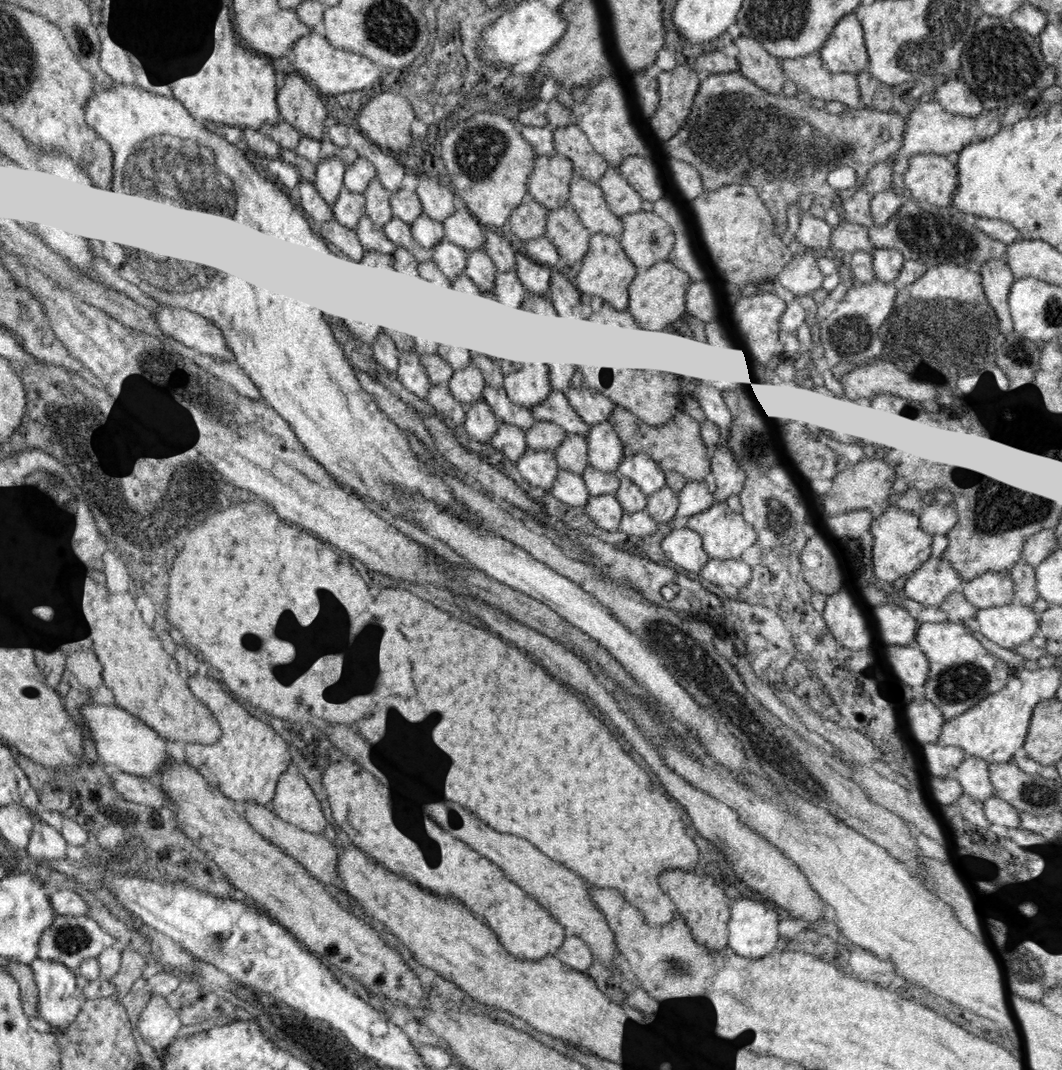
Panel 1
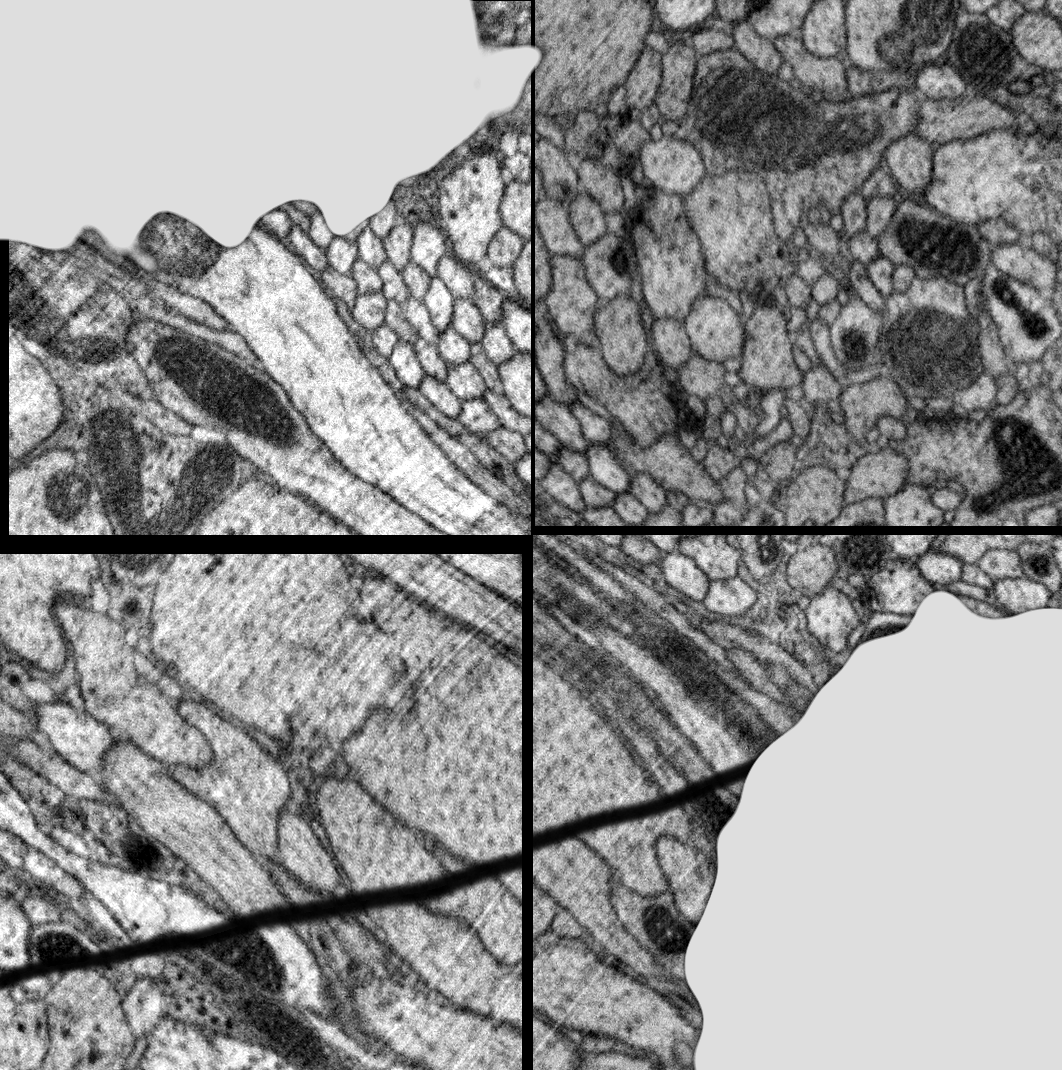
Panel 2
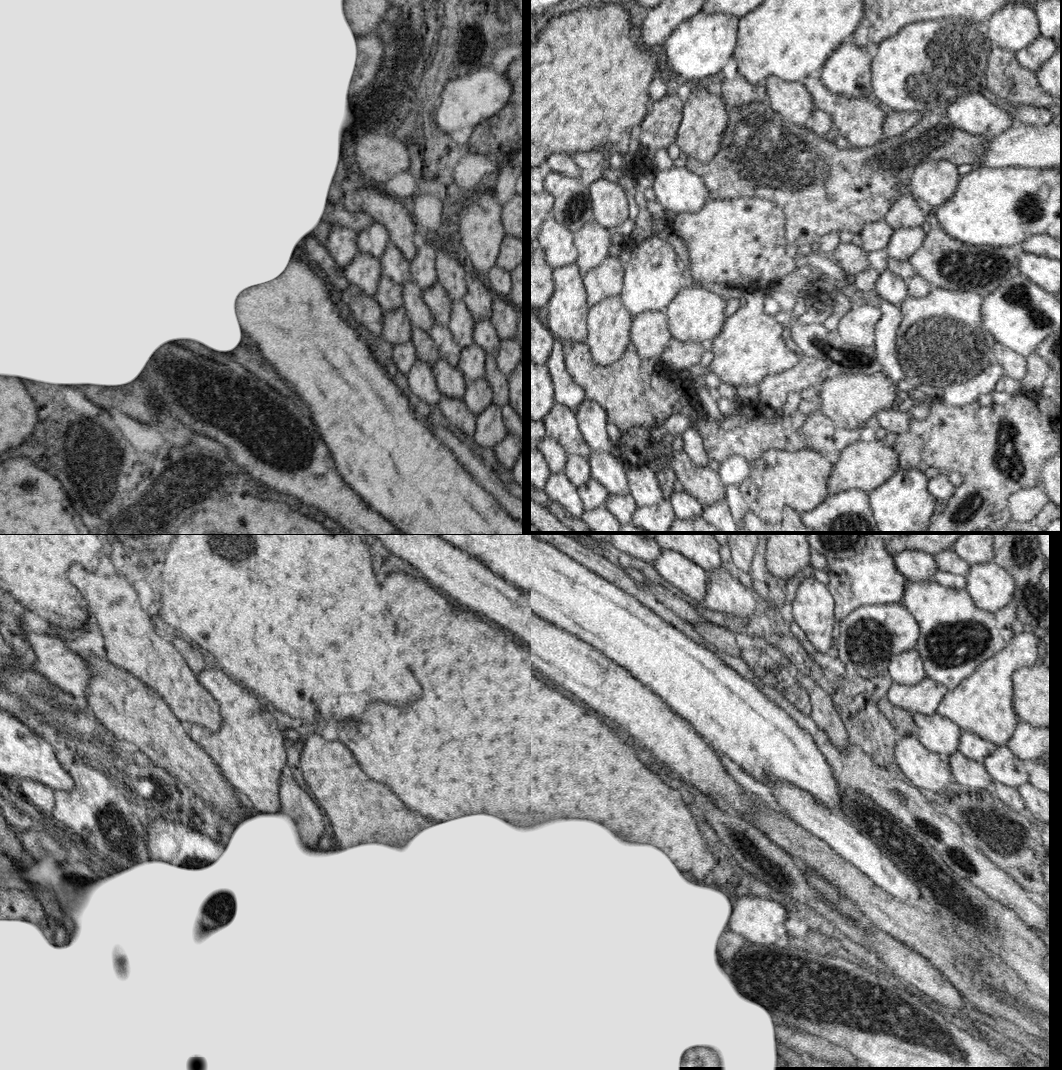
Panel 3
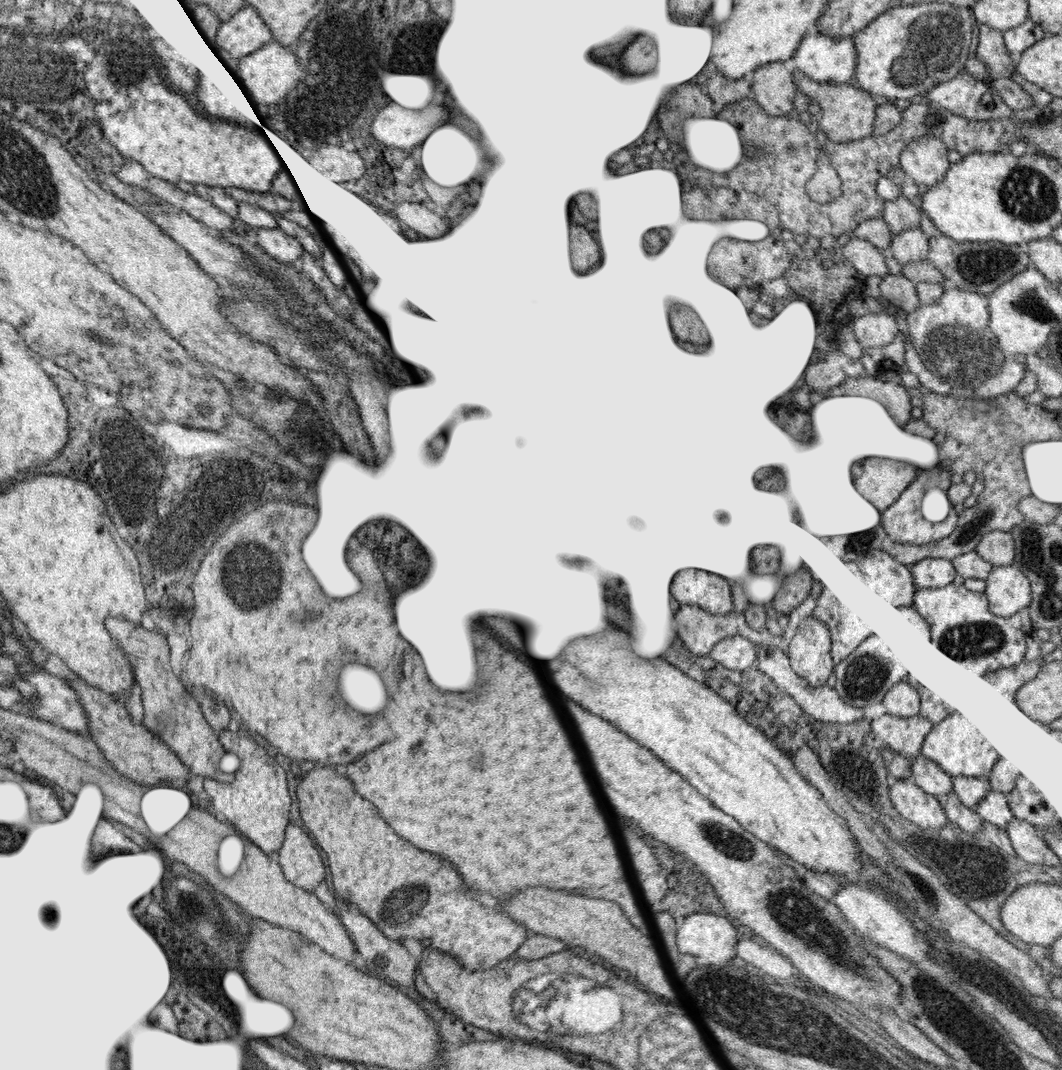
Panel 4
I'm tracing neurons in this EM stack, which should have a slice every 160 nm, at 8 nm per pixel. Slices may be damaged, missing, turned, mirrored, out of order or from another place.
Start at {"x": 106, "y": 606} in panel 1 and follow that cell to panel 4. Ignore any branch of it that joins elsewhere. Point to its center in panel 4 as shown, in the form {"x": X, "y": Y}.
{"x": 179, "y": 720}

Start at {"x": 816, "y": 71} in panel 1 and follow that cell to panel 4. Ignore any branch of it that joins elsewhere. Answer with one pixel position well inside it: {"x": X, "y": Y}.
{"x": 848, "y": 110}

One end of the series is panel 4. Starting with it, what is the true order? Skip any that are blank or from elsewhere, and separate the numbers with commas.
4, 3, 2, 1

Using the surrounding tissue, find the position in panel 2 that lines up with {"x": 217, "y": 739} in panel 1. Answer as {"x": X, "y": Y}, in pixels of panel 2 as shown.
{"x": 201, "y": 746}

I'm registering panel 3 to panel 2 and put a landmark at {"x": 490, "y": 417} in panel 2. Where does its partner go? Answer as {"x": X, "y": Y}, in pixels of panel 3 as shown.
{"x": 493, "y": 411}

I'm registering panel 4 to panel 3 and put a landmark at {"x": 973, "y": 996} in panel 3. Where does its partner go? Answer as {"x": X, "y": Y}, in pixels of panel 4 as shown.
{"x": 927, "y": 1031}

